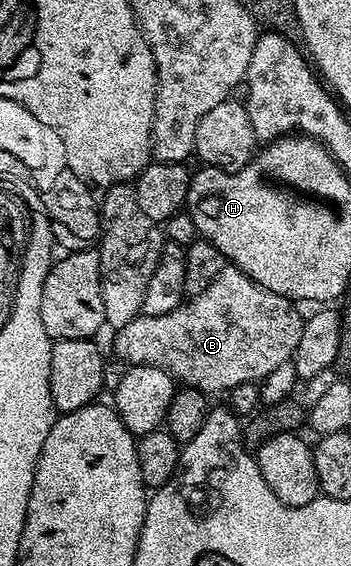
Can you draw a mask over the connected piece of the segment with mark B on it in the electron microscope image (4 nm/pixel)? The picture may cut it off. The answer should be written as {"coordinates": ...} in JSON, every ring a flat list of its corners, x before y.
{"coordinates":[[227,265,203,293,192,296,179,309,163,313,163,317,140,314,127,325,116,328,112,354,125,365,163,369,178,384,194,387,196,391,227,393,235,385,266,379,271,369,292,360,305,324,303,315,293,307,296,307,294,300,263,289,263,285,251,281,239,268]]}

